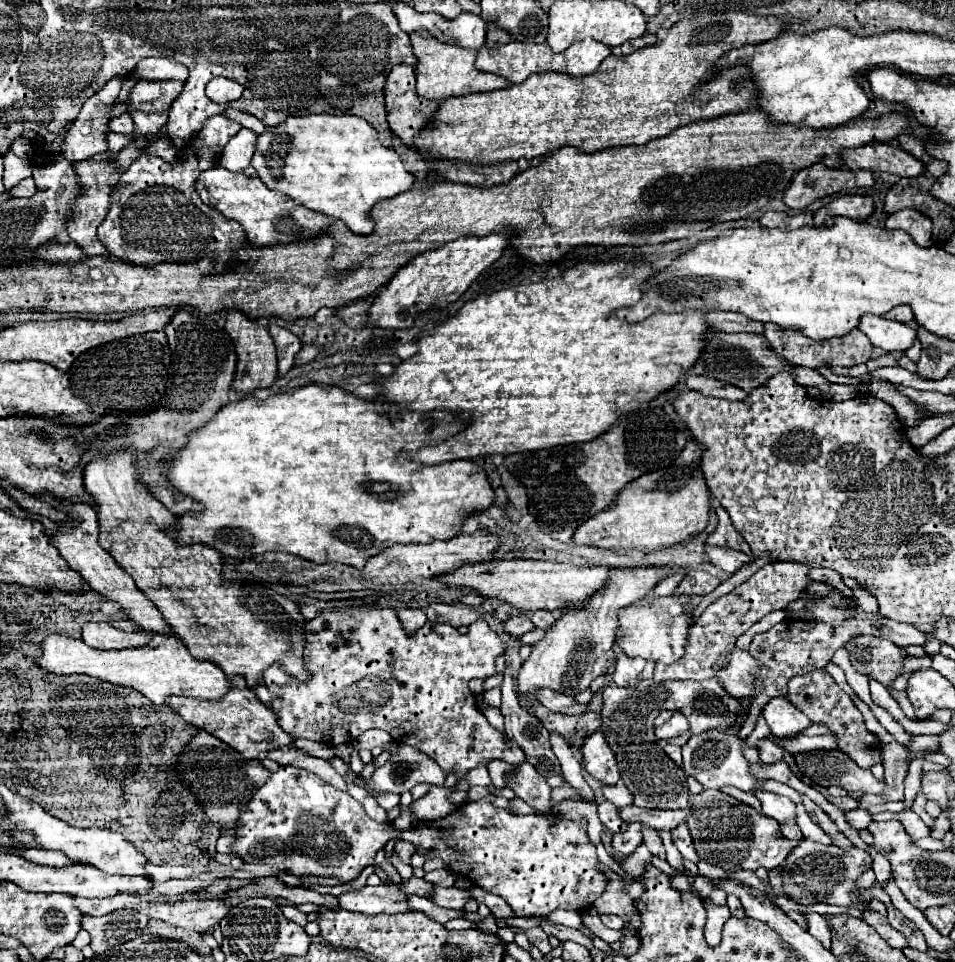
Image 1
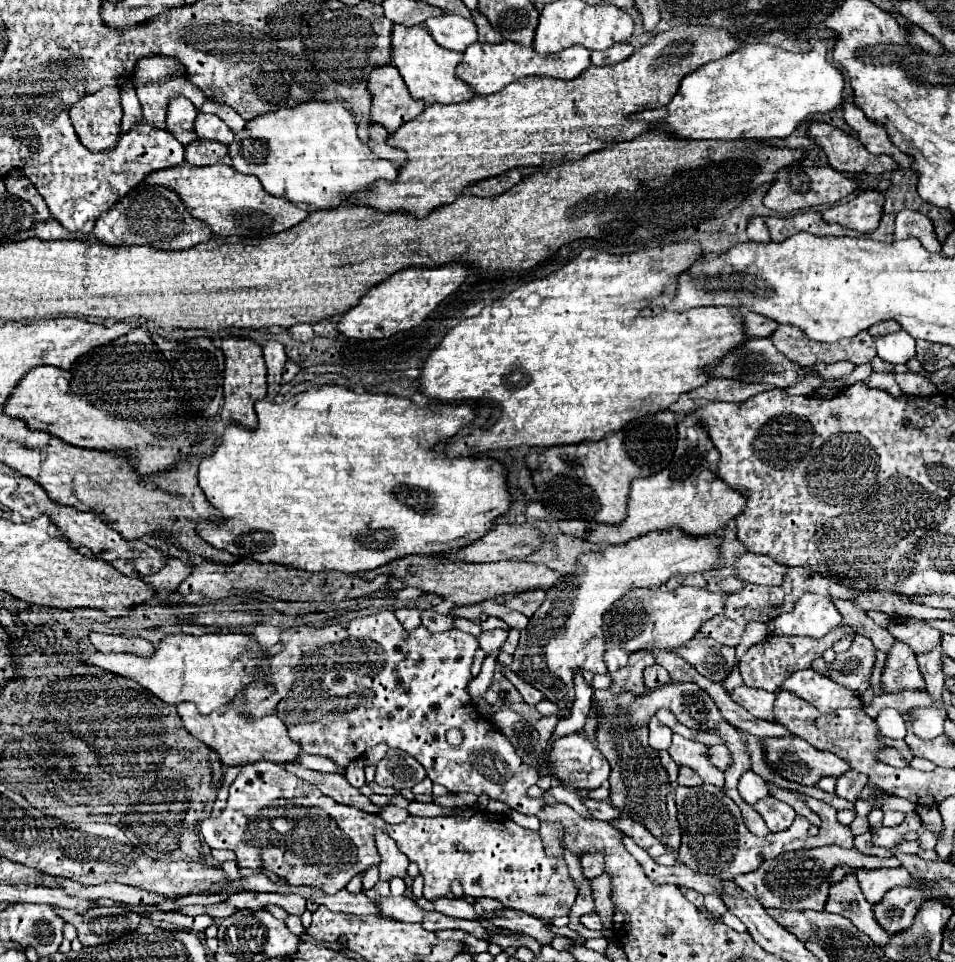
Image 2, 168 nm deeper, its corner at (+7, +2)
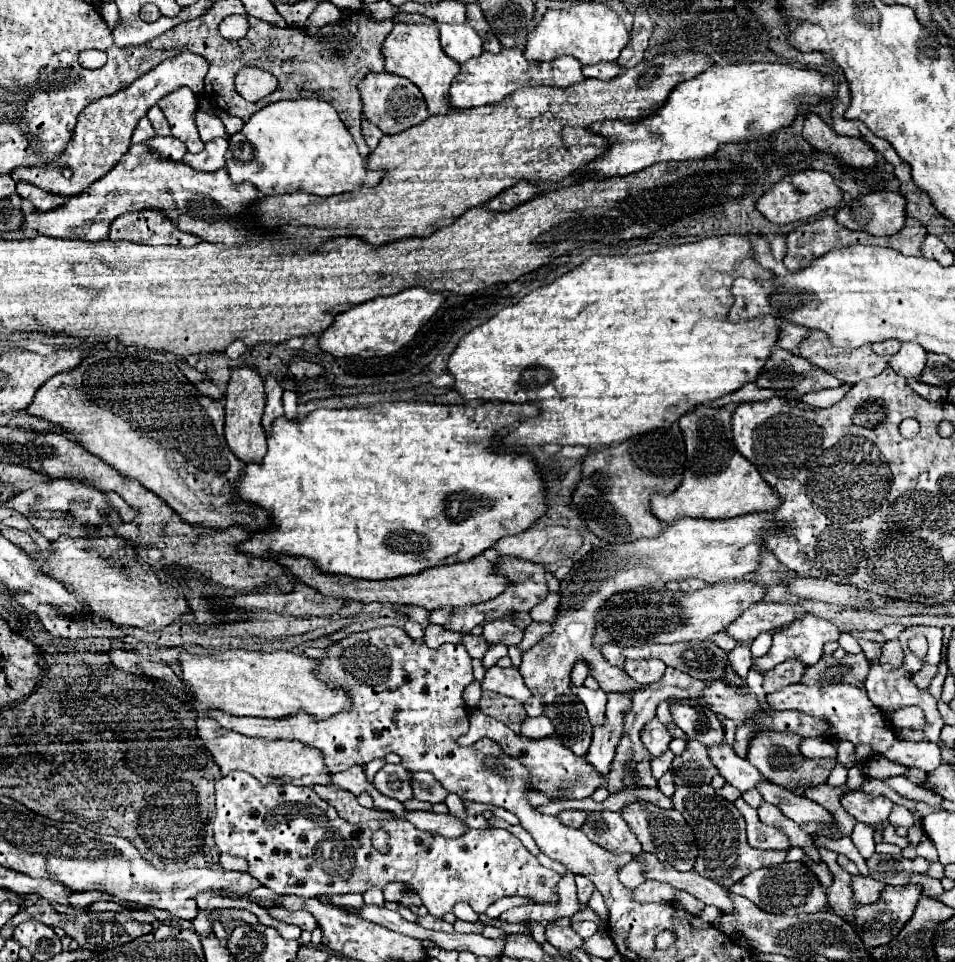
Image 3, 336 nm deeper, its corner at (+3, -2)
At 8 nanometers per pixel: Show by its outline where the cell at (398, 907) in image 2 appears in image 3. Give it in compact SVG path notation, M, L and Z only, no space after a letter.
M426 914L426 916L418 918L418 924L420 924L422 928L428 928L428 930L442 930L442 932L454 932L454 926L452 926L452 924L444 922L442 918L434 918L434 916L430 916L430 914Z

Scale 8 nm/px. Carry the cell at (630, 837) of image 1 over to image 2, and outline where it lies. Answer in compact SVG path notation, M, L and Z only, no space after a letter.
M590 852L590 854L584 854L582 856L582 870L584 870L584 876L586 878L596 878L604 872L604 856L602 852Z

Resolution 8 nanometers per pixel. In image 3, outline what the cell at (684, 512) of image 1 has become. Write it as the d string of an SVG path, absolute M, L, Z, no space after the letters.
M698 406L680 418L686 442L686 472L676 492L668 496L652 496L652 512L660 522L672 524L680 518L734 518L742 514L776 510L782 498L760 478L760 472L734 448L732 410Z

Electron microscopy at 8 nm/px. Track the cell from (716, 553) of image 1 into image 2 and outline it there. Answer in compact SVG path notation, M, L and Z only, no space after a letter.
M750 552L738 556L734 564L736 564L738 578L742 578L744 582L754 582L754 584L776 584L778 586L786 572L786 566L776 564L772 558L750 554Z

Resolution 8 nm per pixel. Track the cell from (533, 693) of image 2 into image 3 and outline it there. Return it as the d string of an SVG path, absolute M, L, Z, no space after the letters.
M500 666L488 668L484 674L484 680L482 680L482 688L516 698L520 702L526 702L528 698L532 698L520 672L514 668L500 668Z

